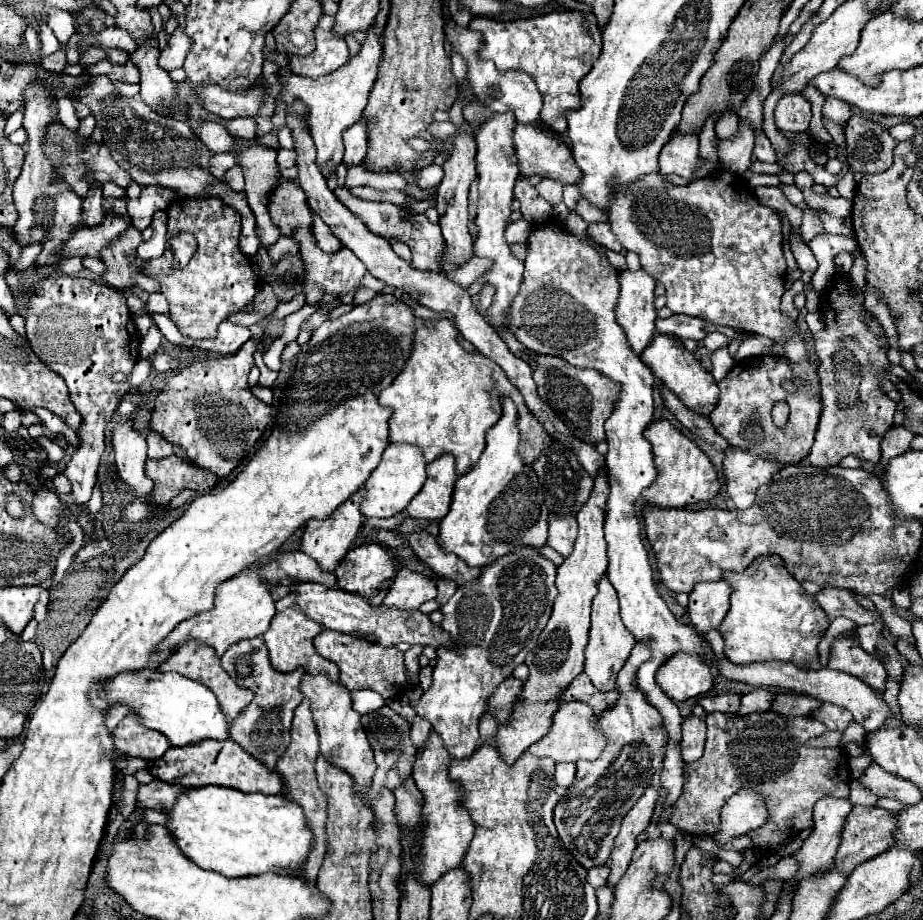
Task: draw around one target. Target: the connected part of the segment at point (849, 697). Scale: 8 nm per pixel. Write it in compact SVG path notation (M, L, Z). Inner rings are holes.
M716 659L716 667L720 671L722 677L726 677L728 681L738 681L738 683L748 683L752 687L780 687L780 689L788 689L800 695L810 695L818 701L824 703L834 703L840 705L844 709L848 709L854 715L854 721L860 723L864 727L864 737L876 729L882 727L882 723L892 717L886 701L882 699L880 693L874 693L874 689L870 689L864 681L860 681L854 675L842 673L842 671L834 671L830 667L822 667L818 671L806 671L796 667L794 663L786 663L786 661L766 661L766 663L748 663L748 665L736 665L730 659Z

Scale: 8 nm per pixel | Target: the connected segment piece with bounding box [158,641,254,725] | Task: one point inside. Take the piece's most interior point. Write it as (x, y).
(194, 661)

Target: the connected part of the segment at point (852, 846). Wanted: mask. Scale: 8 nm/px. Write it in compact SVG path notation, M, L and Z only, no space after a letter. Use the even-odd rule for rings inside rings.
M854 805L850 815L846 817L846 823L844 823L844 829L842 829L840 847L838 847L838 853L834 857L834 869L838 873L848 875L856 865L860 865L864 861L870 861L876 855L888 851L890 845L894 845L892 829L894 829L894 815L890 811L884 811L880 807Z

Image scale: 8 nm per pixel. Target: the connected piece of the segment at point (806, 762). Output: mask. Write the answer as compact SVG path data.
M774 711L764 713L752 713L752 715L726 715L726 713L710 713L706 715L708 725L708 741L702 759L694 763L684 765L686 781L684 781L684 793L674 803L674 811L670 815L670 823L676 825L682 831L688 831L692 835L714 835L720 831L720 809L732 797L738 789L750 787L756 793L762 793L768 807L768 819L762 827L748 831L746 835L752 839L754 849L770 855L778 851L786 841L794 839L802 829L808 829L812 821L812 807L818 799L832 795L838 799L848 799L850 795L850 769L848 759L842 749L830 747L830 749L814 749L808 747L808 739L818 737L826 733L826 727L812 719L812 717L786 717Z

